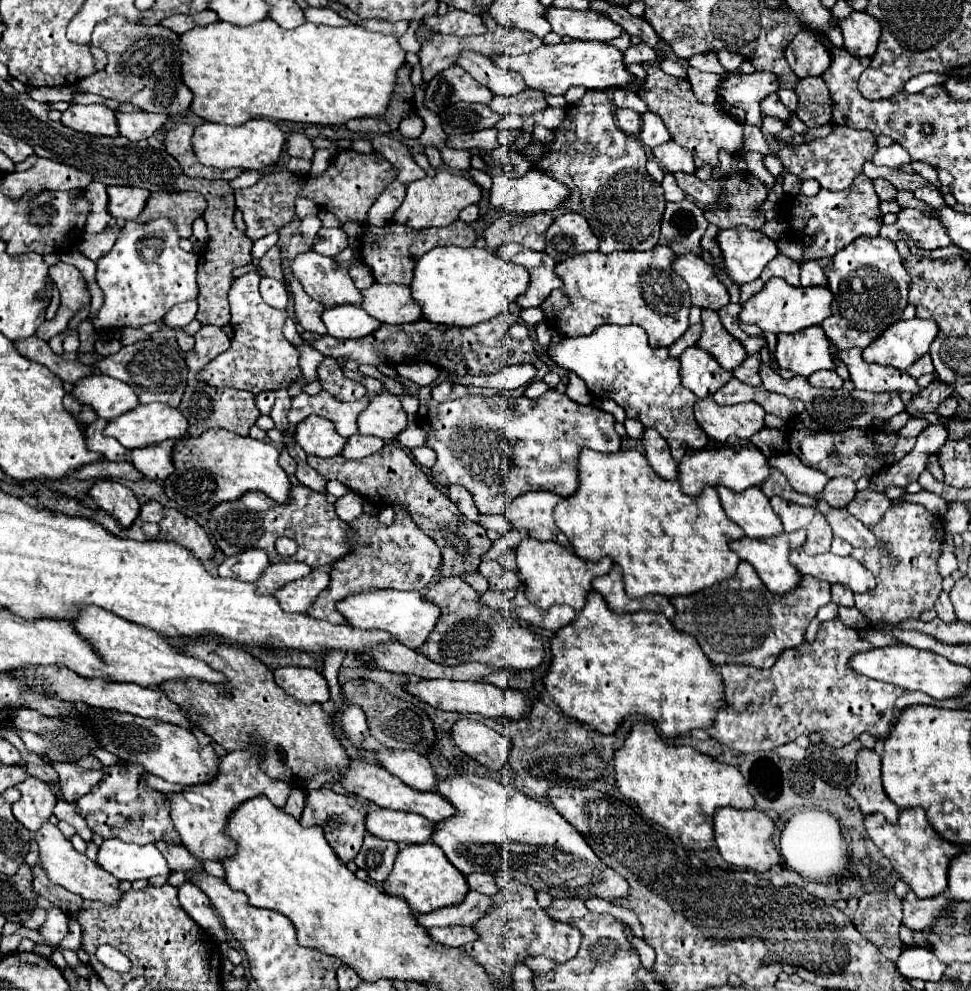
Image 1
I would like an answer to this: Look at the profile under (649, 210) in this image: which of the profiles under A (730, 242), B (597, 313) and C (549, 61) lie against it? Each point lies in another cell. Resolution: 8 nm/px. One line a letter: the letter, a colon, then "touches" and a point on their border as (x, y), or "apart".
A: apart
B: touches (627, 250)
C: touches (598, 89)

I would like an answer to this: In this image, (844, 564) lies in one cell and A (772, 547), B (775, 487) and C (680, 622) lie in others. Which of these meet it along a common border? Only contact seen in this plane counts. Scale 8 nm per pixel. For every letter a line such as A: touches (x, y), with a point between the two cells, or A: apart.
A: touches (790, 561)
B: apart
C: touches (818, 578)

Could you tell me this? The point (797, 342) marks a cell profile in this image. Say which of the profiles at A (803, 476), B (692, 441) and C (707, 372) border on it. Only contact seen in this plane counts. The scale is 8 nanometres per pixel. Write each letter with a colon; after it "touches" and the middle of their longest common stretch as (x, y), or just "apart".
A: apart
B: apart
C: apart

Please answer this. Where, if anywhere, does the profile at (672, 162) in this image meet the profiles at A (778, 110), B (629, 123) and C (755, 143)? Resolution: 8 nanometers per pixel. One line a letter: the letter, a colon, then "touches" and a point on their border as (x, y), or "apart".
A: apart
B: apart
C: apart

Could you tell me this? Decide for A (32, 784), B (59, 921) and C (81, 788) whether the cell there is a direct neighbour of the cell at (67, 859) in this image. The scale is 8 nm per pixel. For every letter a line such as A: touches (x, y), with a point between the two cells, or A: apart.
A: touches (40, 827)
B: apart
C: apart

